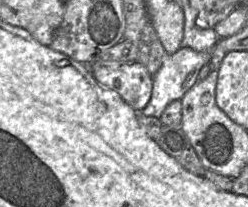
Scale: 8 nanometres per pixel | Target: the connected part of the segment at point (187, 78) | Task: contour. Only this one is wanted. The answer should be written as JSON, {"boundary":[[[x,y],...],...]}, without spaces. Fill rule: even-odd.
{"boundary":[[[181,47],[176,53],[166,55],[161,68],[153,75],[151,98],[140,114],[160,118],[165,108],[174,100],[180,100],[197,82],[201,68],[210,63],[211,52],[198,52],[188,47]]]}

